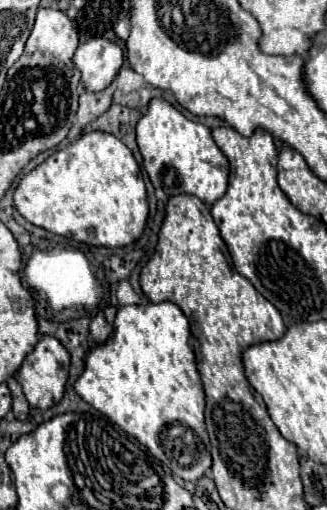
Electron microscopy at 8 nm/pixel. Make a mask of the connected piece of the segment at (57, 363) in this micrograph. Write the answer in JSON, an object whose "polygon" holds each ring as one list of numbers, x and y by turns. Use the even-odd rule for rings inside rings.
{"polygon":[[41,336,35,350,25,358,25,362,17,372,17,380,23,386,27,402,39,410,47,410,53,404,59,404,69,378,69,368,71,368,71,360,65,346,53,336]]}

